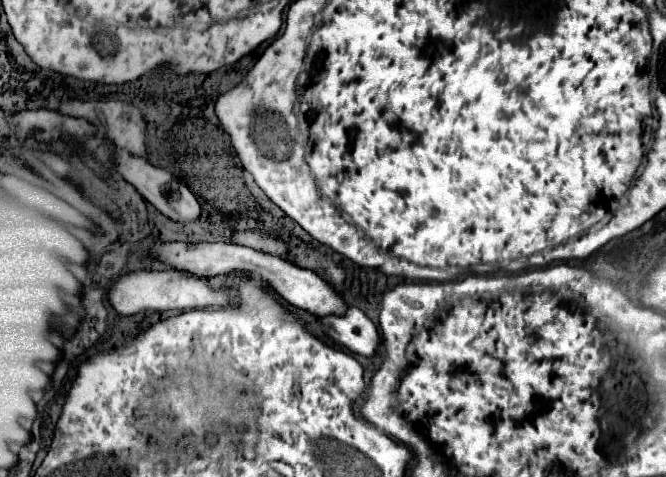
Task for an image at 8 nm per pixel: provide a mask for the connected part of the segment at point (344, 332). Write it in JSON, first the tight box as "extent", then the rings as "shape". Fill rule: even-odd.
{"extent":[320,308,380,356],"shape":[[[348,308],[344,316],[326,316],[320,320],[324,332],[354,354],[374,356],[380,346],[376,324],[358,308]]]}

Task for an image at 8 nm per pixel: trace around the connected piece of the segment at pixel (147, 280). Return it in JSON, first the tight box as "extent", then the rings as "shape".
{"extent":[108,270,232,316],"shape":[[[138,270],[124,274],[114,282],[114,286],[108,292],[108,300],[112,308],[122,316],[132,316],[140,312],[166,312],[166,310],[194,310],[194,308],[224,308],[230,306],[232,296],[230,290],[224,288],[210,288],[206,284],[206,278],[196,278],[186,272],[178,270],[164,270],[164,272],[148,272]]]}

